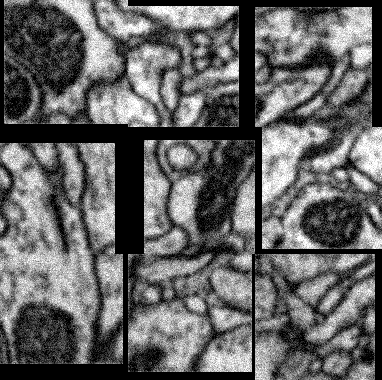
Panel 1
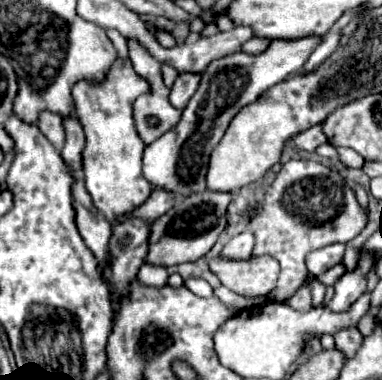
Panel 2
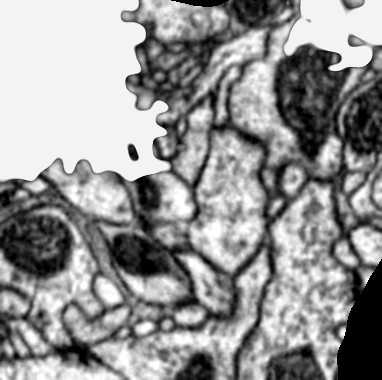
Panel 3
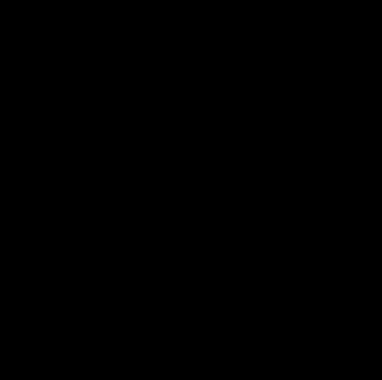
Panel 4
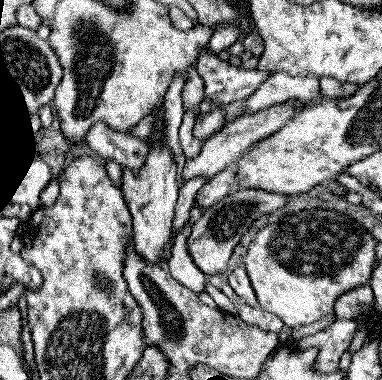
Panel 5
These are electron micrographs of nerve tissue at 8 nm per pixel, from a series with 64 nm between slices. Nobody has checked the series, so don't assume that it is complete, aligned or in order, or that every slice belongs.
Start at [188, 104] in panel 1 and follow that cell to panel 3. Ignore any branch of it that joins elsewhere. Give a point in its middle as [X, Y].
[168, 145]

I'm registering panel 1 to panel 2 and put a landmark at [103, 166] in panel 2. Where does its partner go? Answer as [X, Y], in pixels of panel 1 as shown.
[99, 201]

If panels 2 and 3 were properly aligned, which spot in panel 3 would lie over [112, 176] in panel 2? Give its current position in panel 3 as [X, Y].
[229, 220]

